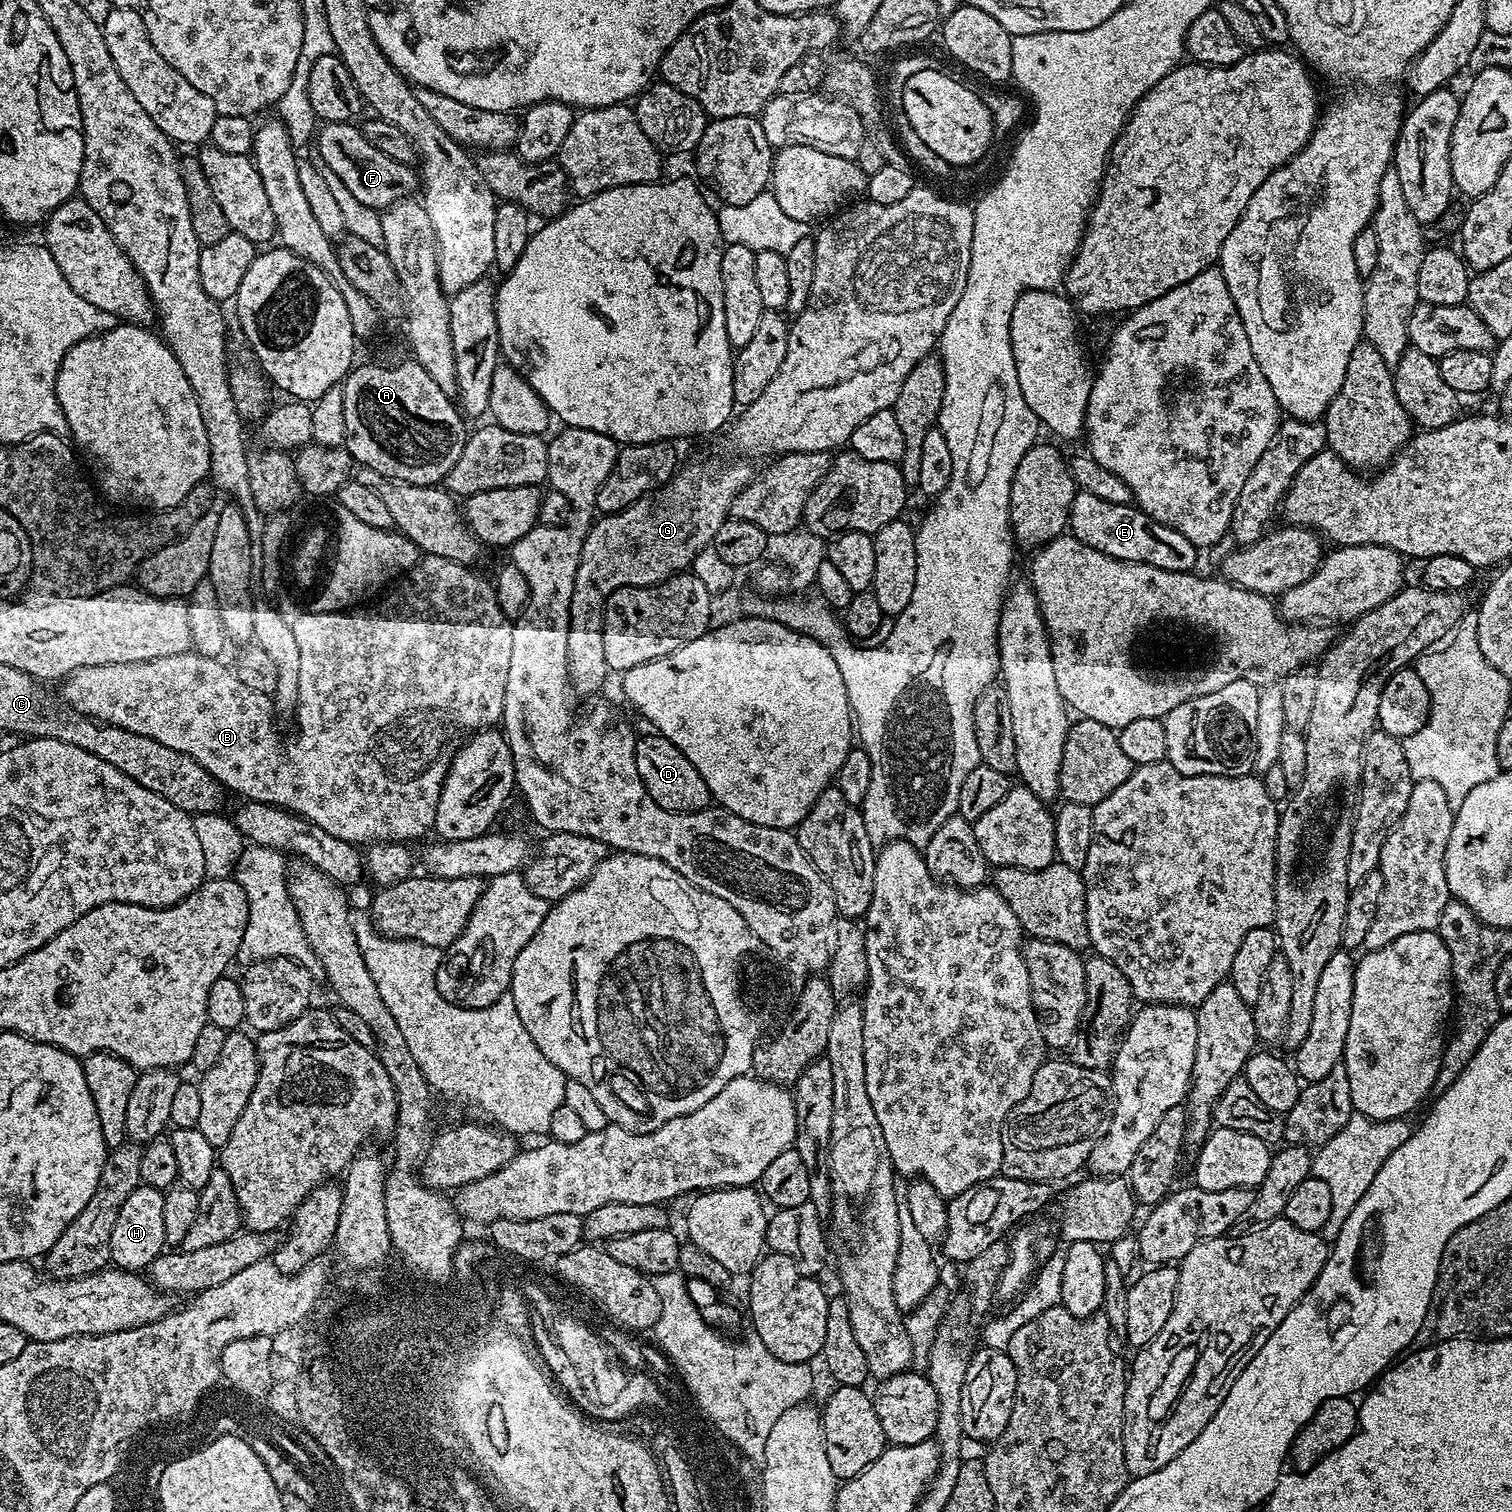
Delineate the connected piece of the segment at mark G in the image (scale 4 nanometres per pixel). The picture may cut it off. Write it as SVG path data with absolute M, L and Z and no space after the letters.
M736 458L740 460L692 460L688 465L677 467L675 476L664 483L660 488L655 489L654 494L649 494L644 499L634 502L626 510L621 512L609 512L601 515L599 519L593 523L588 529L588 533L584 536L582 542L582 554L578 558L578 574L574 574L574 594L570 598L570 634L566 634L566 658L568 659L568 677L572 683L572 691L577 697L592 696L610 677L610 669L606 662L606 649L602 647L602 634L604 633L604 607L610 598L610 594L614 594L620 588L651 588L669 580L674 575L683 573L692 564L692 559L699 554L703 548L707 549L712 543L714 534L718 534L718 526L722 526L724 521L729 519L732 503L734 498L738 498L738 494L752 480L754 469L751 468L749 461L744 458Z

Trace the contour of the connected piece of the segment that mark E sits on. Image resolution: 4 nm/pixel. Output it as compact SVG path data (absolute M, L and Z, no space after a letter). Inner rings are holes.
M1077 491L1074 502L1070 506L1068 528L1071 535L1086 542L1086 546L1094 546L1094 550L1102 550L1102 554L1110 554L1110 558L1118 558L1126 562L1142 562L1171 572L1192 572L1198 564L1198 549L1190 542L1190 538L1178 534L1178 530L1170 526L1162 526L1162 522L1154 522L1154 518L1150 518L1142 509L1132 504L1106 502L1089 492Z

